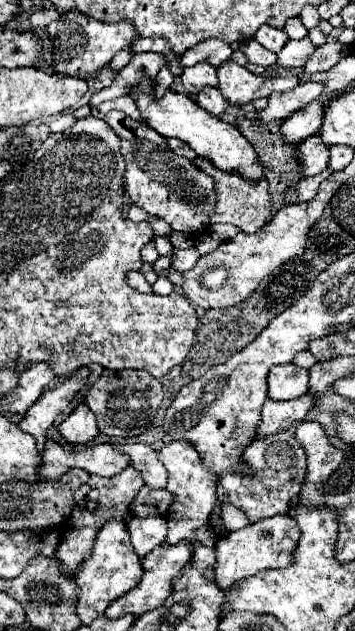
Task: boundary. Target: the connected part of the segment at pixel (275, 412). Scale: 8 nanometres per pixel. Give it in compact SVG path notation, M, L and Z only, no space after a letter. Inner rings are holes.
M305 393L303 397L291 399L291 401L271 401L267 399L263 405L263 413L261 413L261 425L257 431L257 437L265 437L277 431L287 429L289 425L297 423L299 419L303 421L307 415L307 409L311 409L311 405L315 405L315 395L313 393Z

